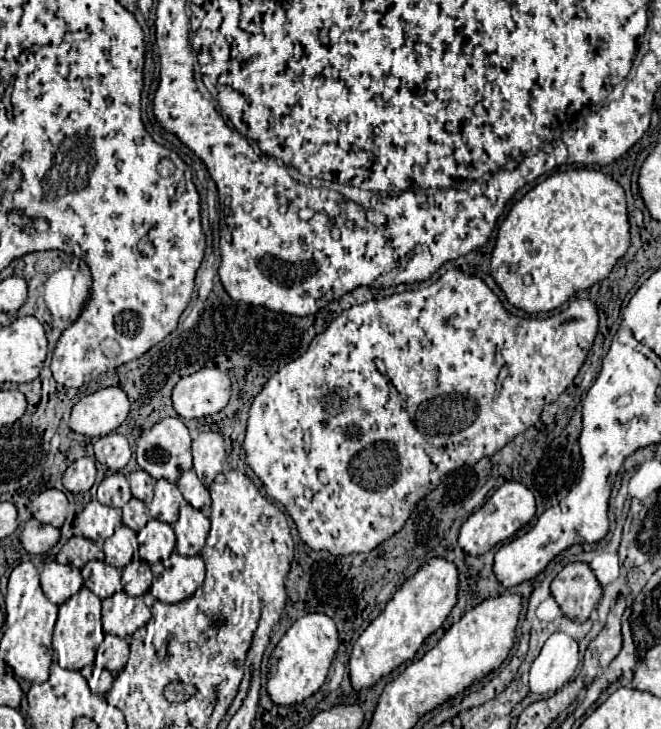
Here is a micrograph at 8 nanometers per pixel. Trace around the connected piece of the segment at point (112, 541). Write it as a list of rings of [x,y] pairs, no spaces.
[[[119,526],[111,538],[103,544],[105,562],[115,568],[125,568],[135,552],[135,532],[127,526]]]

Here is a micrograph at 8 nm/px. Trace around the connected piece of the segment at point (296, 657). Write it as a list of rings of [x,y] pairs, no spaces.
[[[313,612],[295,620],[293,626],[283,634],[283,638],[273,650],[273,658],[277,660],[277,670],[267,682],[271,700],[275,704],[289,706],[289,704],[303,702],[305,698],[315,694],[327,678],[337,648],[339,648],[337,626],[327,614]]]

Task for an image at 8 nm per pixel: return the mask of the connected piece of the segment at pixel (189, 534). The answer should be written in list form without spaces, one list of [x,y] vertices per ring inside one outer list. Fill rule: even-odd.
[[[187,502],[181,504],[179,520],[173,524],[177,536],[177,550],[183,556],[195,556],[205,546],[205,538],[209,534],[209,518],[205,518],[199,510],[193,510]]]

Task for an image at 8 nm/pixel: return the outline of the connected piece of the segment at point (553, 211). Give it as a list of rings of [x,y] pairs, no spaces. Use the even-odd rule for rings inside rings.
[[[569,168],[551,174],[535,188],[531,188],[507,214],[499,228],[497,244],[491,258],[491,276],[503,288],[507,300],[529,312],[549,312],[567,302],[577,292],[591,288],[595,282],[607,278],[617,260],[631,244],[625,190],[609,174],[591,168]],[[531,274],[533,284],[525,286],[523,276]]]

